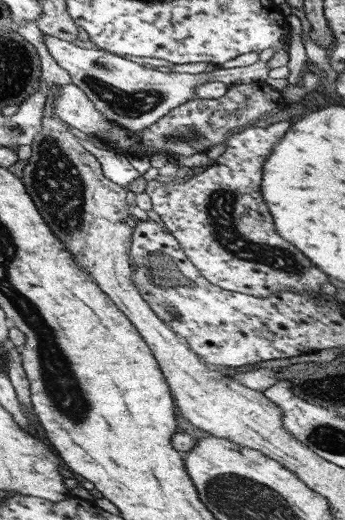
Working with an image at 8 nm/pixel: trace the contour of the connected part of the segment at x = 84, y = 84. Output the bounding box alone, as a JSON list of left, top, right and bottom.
[42,35,270,132]

